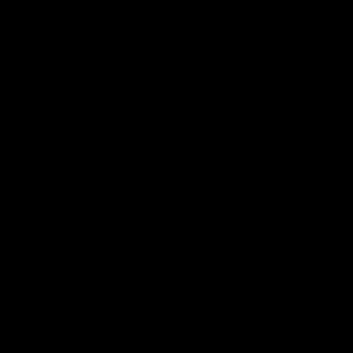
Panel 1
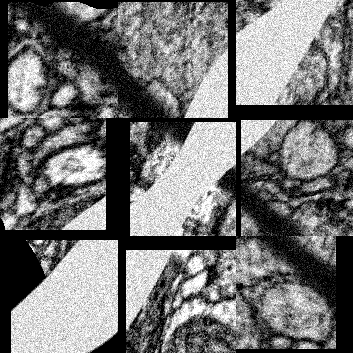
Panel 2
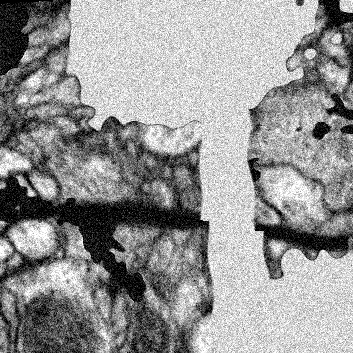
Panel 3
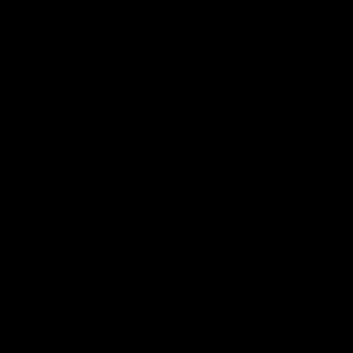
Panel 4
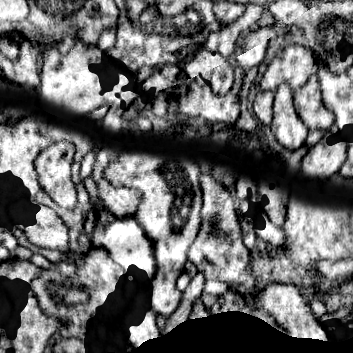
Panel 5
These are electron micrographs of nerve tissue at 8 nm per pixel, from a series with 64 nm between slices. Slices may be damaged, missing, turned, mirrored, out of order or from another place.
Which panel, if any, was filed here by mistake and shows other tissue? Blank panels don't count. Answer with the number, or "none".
none

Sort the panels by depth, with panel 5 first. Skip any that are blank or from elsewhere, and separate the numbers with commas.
5, 3, 2

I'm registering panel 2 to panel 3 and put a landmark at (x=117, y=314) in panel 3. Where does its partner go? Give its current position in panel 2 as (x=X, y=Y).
(x=192, y=292)

